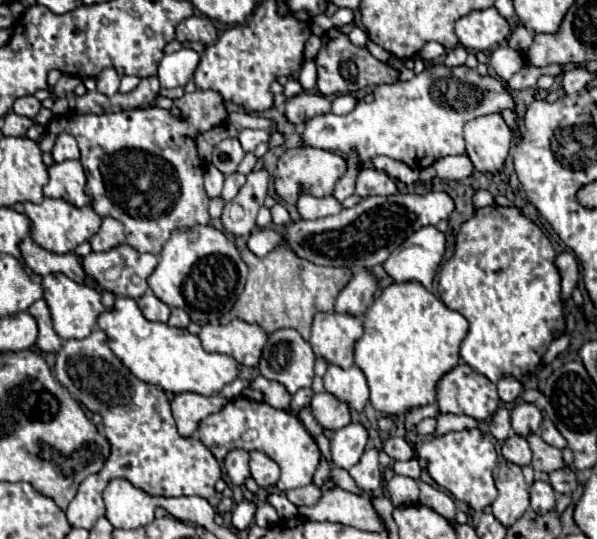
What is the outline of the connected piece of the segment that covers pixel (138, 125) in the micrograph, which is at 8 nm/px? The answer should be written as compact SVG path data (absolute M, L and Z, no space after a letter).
M195 90L185 94L183 98L173 100L173 106L181 112L181 116L173 116L171 110L163 108L135 108L111 114L75 114L67 112L63 116L53 118L47 124L47 134L41 140L41 150L51 152L53 140L57 134L71 134L79 142L81 150L81 166L87 176L87 194L91 198L93 210L103 218L111 216L125 226L127 244L139 252L159 254L161 246L169 240L169 234L177 228L193 228L197 224L209 224L207 204L209 198L203 188L205 164L197 154L197 136L221 126L227 120L225 100L213 90Z

